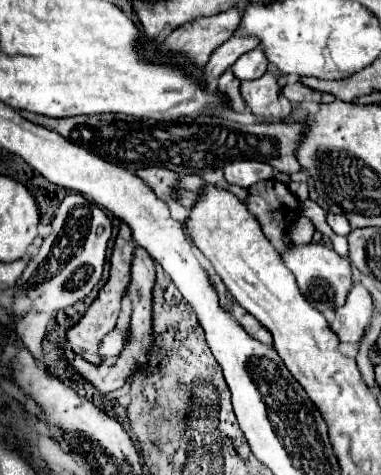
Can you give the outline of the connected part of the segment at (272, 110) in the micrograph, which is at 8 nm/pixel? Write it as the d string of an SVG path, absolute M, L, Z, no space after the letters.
M273 70L265 72L257 80L241 82L241 96L257 120L285 120L291 112L291 102L281 94L277 86L277 74L279 70Z

